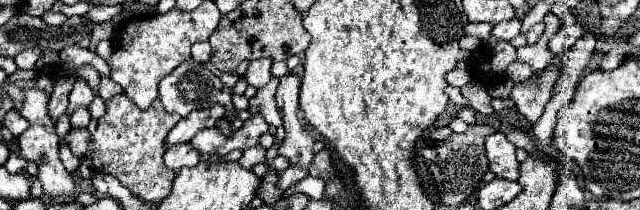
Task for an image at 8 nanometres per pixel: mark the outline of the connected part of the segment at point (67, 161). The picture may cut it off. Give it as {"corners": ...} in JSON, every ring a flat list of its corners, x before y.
{"corners":[[60,143,60,161,64,163,64,167,66,167,70,173,74,173,74,171,78,169,78,165,80,165,80,159,74,157,64,143]]}

